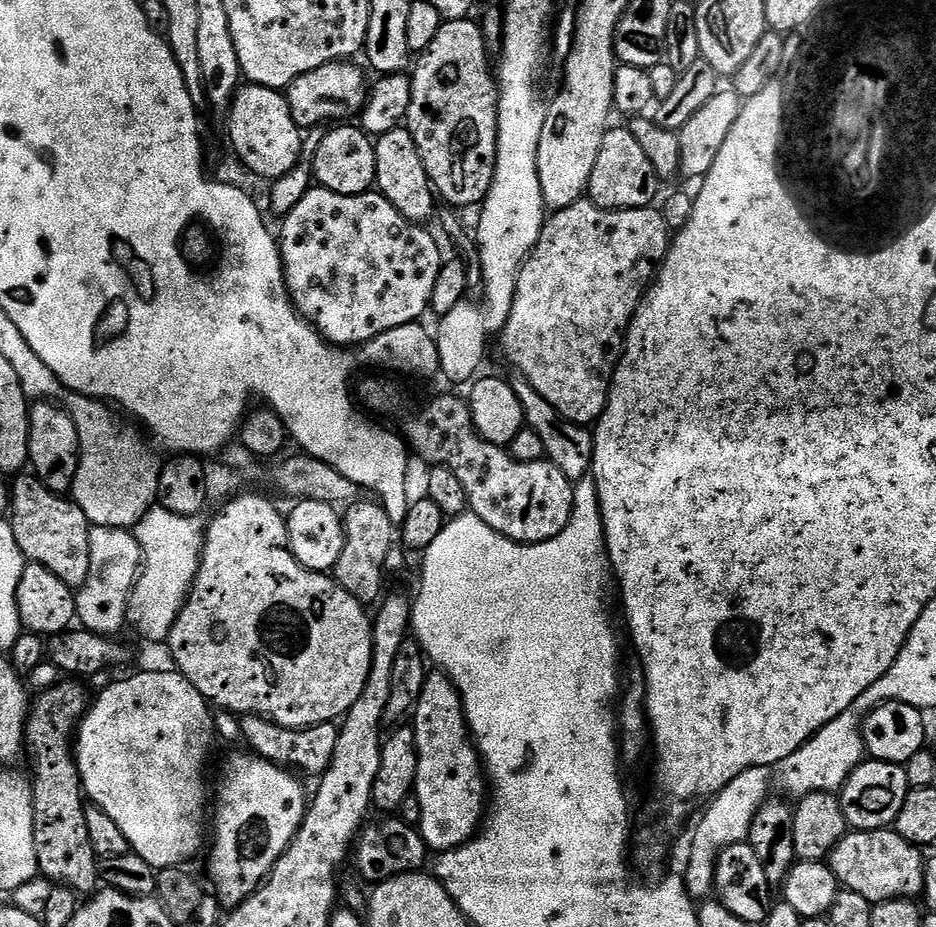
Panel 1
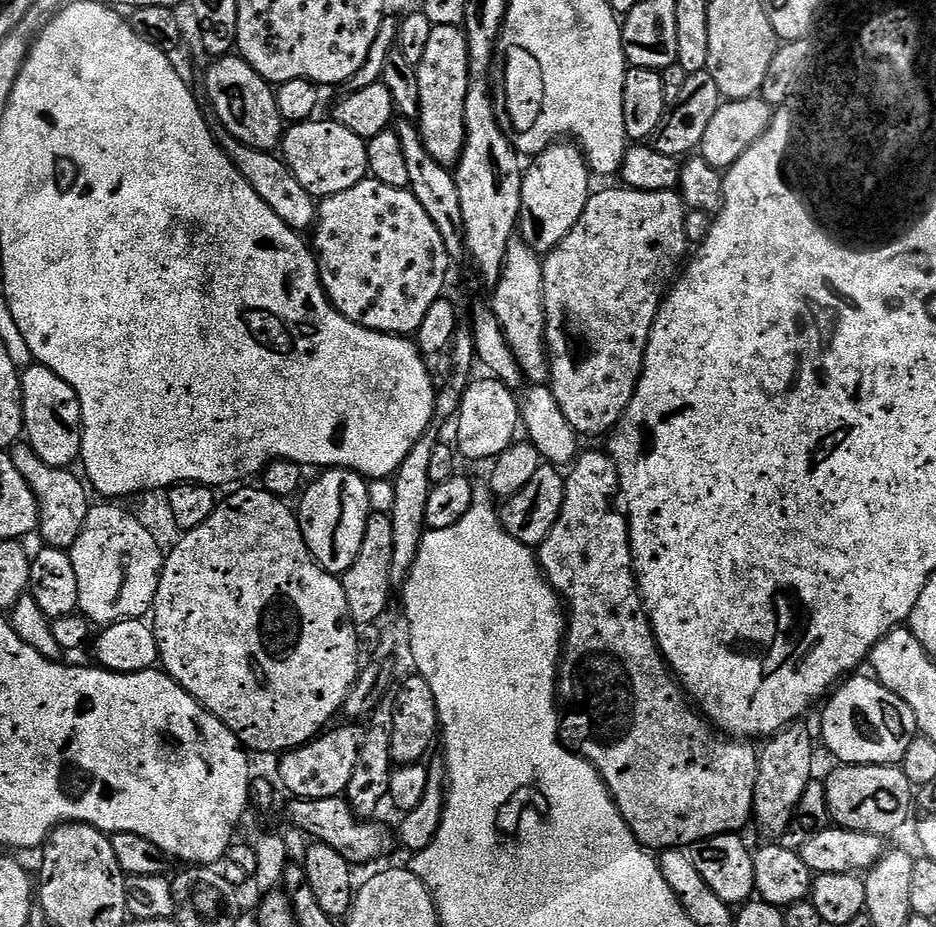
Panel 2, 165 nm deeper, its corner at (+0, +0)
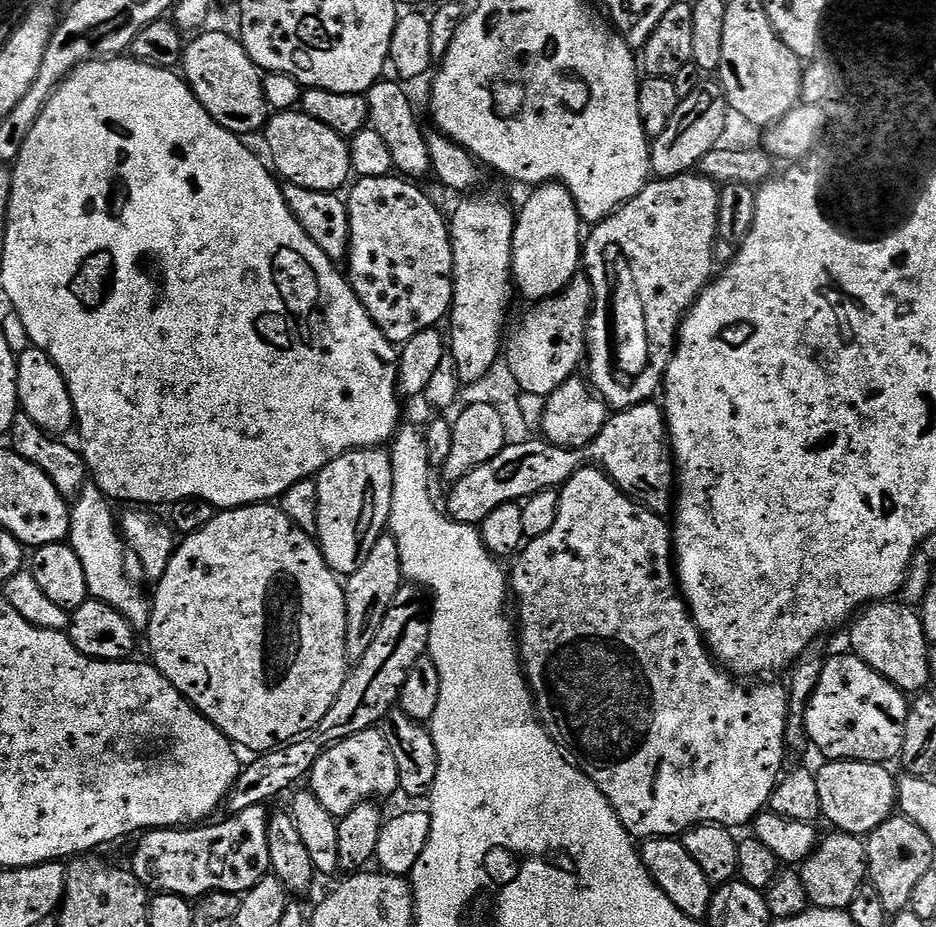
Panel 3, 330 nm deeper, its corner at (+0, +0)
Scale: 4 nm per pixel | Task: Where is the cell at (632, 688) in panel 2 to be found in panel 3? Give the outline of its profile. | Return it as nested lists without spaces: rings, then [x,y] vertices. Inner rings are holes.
[[[585,466],[579,468],[574,475],[559,489],[560,505],[558,506],[558,518],[554,518],[554,526],[550,526],[550,530],[546,530],[546,534],[541,536],[533,536],[525,543],[522,551],[519,553],[518,559],[515,561],[516,569],[510,572],[510,592],[514,597],[514,604],[520,607],[520,624],[518,620],[518,647],[520,649],[520,659],[524,669],[525,676],[528,677],[528,687],[532,689],[533,697],[536,701],[536,711],[539,715],[541,724],[548,732],[561,752],[576,765],[580,771],[585,772],[594,782],[594,786],[598,786],[598,790],[602,790],[602,794],[610,802],[610,806],[618,814],[618,818],[622,822],[625,830],[633,836],[637,841],[643,842],[653,839],[657,836],[670,836],[673,838],[683,837],[684,833],[690,828],[696,828],[700,824],[721,824],[722,827],[729,830],[736,830],[739,824],[751,825],[761,812],[769,807],[772,799],[772,792],[782,779],[784,768],[784,750],[786,751],[785,736],[787,734],[788,696],[789,689],[783,684],[764,684],[768,682],[756,682],[752,689],[747,692],[743,688],[741,681],[733,676],[731,672],[725,670],[714,659],[711,652],[708,651],[707,644],[704,643],[704,636],[698,630],[698,626],[692,621],[692,613],[688,611],[688,604],[685,602],[680,590],[680,585],[676,579],[676,570],[674,567],[674,532],[664,521],[663,515],[651,512],[649,508],[645,508],[643,504],[635,501],[632,497],[615,484],[615,482],[605,474],[602,468],[595,466]]]

